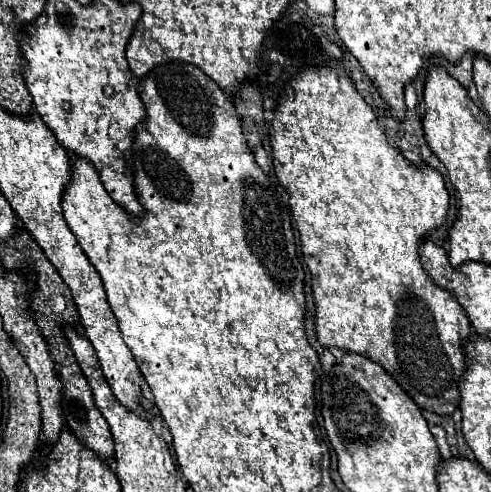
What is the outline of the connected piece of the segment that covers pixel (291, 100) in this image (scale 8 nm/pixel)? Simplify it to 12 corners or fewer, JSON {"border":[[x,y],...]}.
{"border":[[338,61],[270,121],[316,337],[436,415],[472,327],[418,259],[430,165]]}

